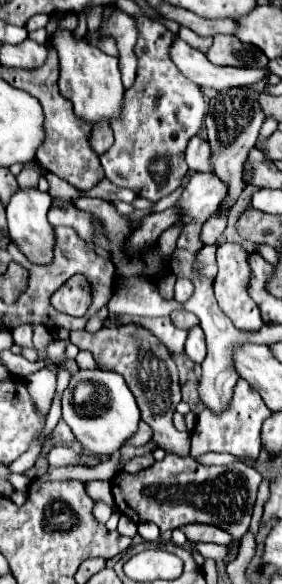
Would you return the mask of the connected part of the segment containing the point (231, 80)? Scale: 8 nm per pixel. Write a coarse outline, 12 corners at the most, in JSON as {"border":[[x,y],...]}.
{"border":[[182,38],[170,60],[198,86],[252,86],[266,70],[214,66]]}

